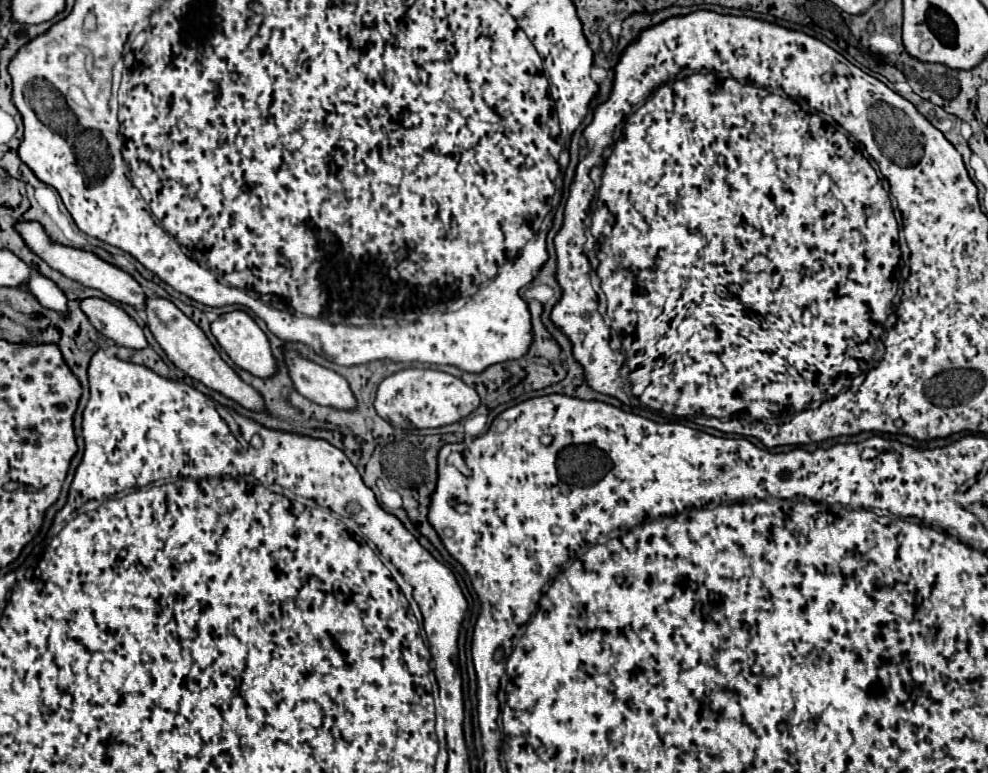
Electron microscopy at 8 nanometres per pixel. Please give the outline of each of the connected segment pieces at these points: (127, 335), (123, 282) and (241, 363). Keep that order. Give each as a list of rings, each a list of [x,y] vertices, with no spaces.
[[[83,299],[81,309],[89,317],[91,325],[111,341],[129,349],[145,349],[149,343],[143,329],[119,307],[103,299]]]
[[[17,223],[15,229],[21,233],[23,241],[29,245],[31,251],[35,251],[49,267],[53,267],[55,271],[63,273],[65,277],[73,279],[73,281],[79,281],[81,285],[85,287],[93,287],[93,289],[99,289],[101,293],[105,293],[109,299],[117,301],[117,303],[123,303],[123,305],[131,305],[135,307],[137,311],[143,311],[145,309],[145,291],[141,289],[141,285],[125,271],[121,271],[119,267],[111,265],[111,263],[105,263],[101,261],[97,255],[93,253],[87,253],[87,251],[81,251],[81,249],[73,249],[73,247],[65,247],[65,245],[57,245],[57,243],[51,243],[47,233],[43,231],[43,227],[39,223]]]
[[[243,311],[225,313],[217,321],[211,323],[211,331],[217,337],[219,345],[223,347],[223,351],[243,371],[247,371],[247,373],[251,373],[255,377],[261,377],[261,379],[269,379],[269,377],[273,377],[277,373],[277,361],[273,357],[273,351],[271,351],[267,335],[259,329],[259,325],[247,313],[243,313]]]

